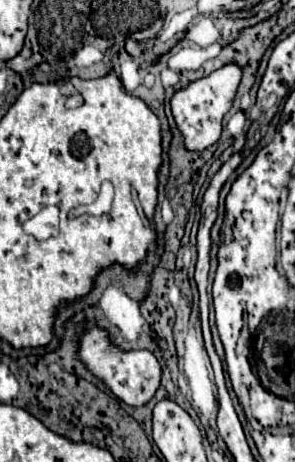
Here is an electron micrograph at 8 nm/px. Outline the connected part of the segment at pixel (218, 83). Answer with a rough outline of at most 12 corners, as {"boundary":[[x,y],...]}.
{"boundary":[[226,65],[172,97],[186,149],[220,139],[242,69]]}

